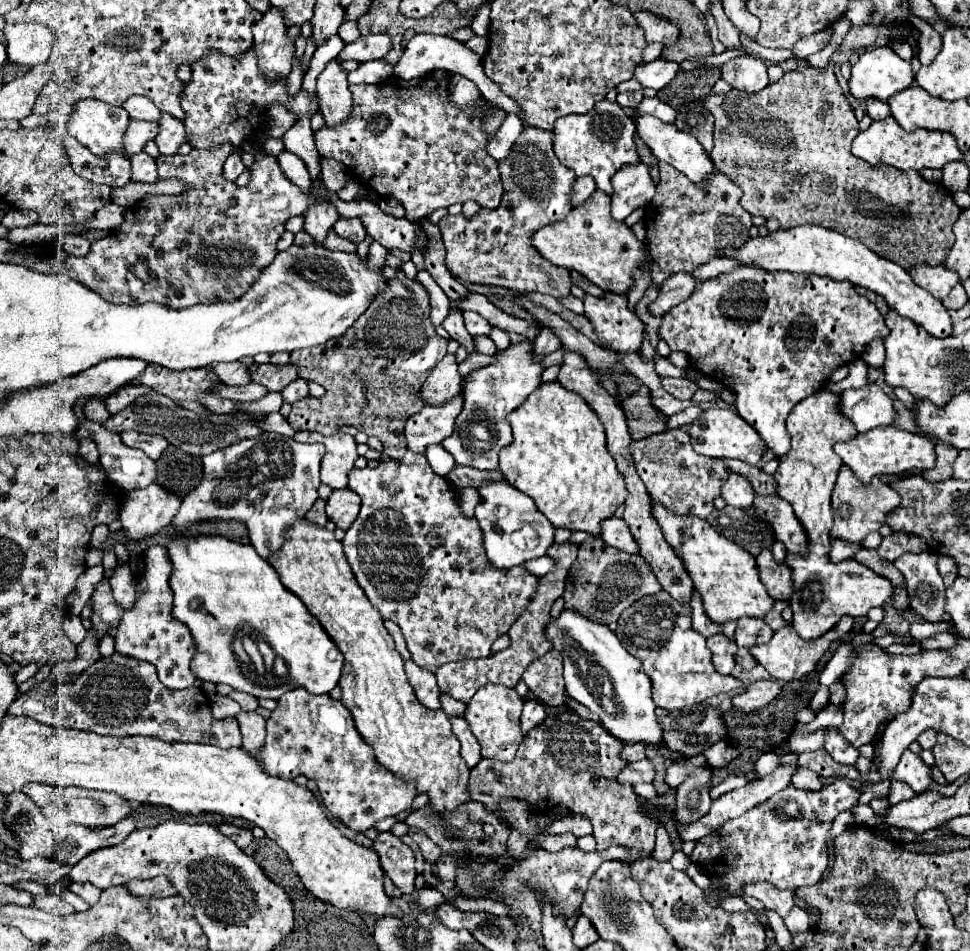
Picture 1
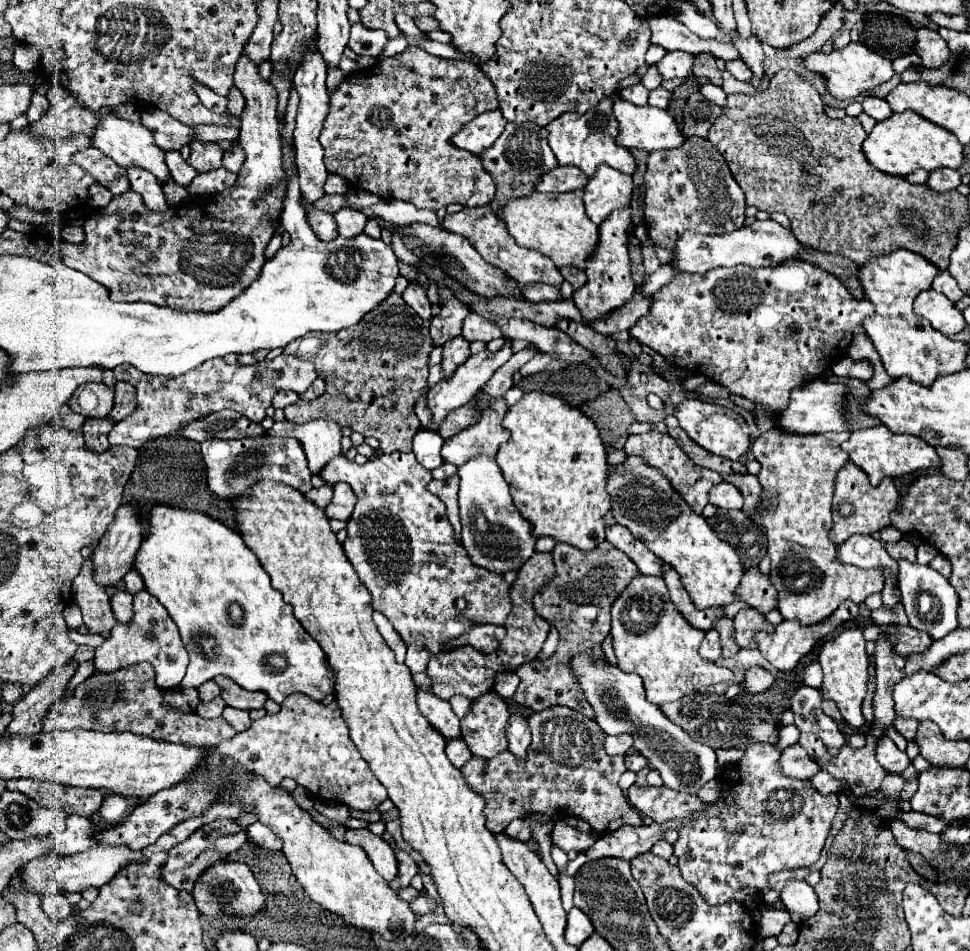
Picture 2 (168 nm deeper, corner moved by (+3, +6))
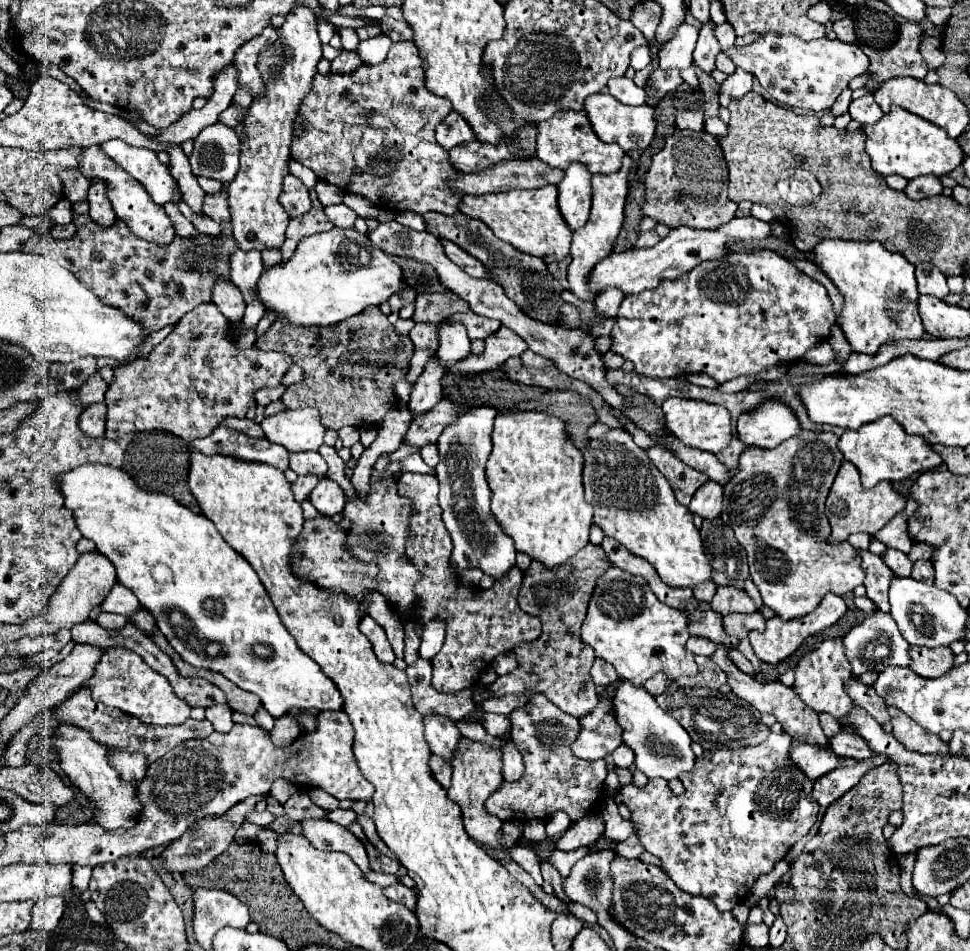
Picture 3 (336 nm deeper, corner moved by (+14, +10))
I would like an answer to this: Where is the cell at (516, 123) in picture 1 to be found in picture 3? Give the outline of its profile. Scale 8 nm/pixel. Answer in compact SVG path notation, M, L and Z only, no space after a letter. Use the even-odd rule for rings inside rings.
M450 112L436 128L436 140L442 148L450 150L458 144L470 142L474 140L474 132L468 128L468 122L458 114L458 112Z

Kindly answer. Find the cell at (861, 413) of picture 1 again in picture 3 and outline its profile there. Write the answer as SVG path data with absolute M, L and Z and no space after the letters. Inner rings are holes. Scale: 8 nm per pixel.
M768 400L754 412L746 412L738 418L738 440L744 448L776 448L798 432L800 424L794 412L778 400Z

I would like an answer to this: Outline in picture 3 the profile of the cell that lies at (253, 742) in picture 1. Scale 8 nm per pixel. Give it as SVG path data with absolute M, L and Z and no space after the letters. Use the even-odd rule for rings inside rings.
M216 704L216 706L206 708L206 720L210 720L212 726L214 726L214 730L218 730L222 734L230 732L232 726L234 726L234 722L232 722L232 710L226 704Z

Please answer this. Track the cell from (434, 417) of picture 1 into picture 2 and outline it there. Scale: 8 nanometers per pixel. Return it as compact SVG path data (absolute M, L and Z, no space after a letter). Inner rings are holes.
M511 340L505 342L505 346L499 352L481 352L475 356L469 356L465 364L461 364L453 376L447 376L445 380L441 380L437 386L433 386L427 394L427 408L431 410L431 426L427 430L435 430L437 432L437 424L445 422L445 416L449 416L449 412L453 412L453 408L459 408L459 404L467 404L477 392L479 388L495 374L497 368L501 368L509 358L513 356L511 352Z

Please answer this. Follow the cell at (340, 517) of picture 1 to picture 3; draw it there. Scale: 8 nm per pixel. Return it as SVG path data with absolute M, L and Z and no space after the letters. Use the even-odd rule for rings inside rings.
M320 478L316 488L310 492L310 502L314 504L314 508L320 514L334 516L334 514L344 510L346 498L344 498L342 488L336 482L332 482L328 478Z

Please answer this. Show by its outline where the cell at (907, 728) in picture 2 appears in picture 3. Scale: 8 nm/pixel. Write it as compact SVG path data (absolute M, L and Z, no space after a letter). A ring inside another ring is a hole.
M850 678L846 682L846 692L852 698L852 702L856 706L862 706L878 724L884 724L890 720L886 704L880 700L880 696L874 692L872 686L862 684L858 678Z

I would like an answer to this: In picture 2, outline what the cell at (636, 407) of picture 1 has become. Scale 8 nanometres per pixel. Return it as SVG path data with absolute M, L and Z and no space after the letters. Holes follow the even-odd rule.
M609 390L595 400L585 402L581 410L597 424L605 446L619 450L625 446L625 438L629 436L627 428L635 422L635 416L629 412L619 390Z

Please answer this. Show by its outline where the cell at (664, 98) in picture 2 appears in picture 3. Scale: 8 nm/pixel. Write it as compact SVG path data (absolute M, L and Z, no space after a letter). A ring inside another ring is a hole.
M660 68L660 70L654 70L650 74L650 82L654 84L656 92L646 102L650 106L656 106L658 104L658 98L664 98L668 92L672 92L674 88L678 88L682 84L682 78L680 78L680 72L676 68L672 68L672 70L662 70Z

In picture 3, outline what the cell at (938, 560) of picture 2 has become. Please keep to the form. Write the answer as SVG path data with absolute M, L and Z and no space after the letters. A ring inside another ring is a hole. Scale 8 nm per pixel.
M918 560L914 562L914 568L912 568L912 574L910 574L914 580L924 580L928 584L934 582L934 568L932 568L932 562L930 560Z

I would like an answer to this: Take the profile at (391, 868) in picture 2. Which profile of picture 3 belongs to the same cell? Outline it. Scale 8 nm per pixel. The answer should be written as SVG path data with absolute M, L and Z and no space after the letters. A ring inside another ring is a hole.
M326 818L304 820L300 824L302 824L302 836L308 838L314 848L328 850L328 852L344 852L354 860L354 864L358 864L362 872L370 870L368 856L366 856L362 842L352 832L348 832L344 826L334 824Z

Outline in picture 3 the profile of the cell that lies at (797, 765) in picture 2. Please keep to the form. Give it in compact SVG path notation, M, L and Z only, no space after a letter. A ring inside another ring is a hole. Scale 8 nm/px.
M810 744L794 746L790 750L790 758L798 764L798 768L810 780L818 780L820 776L824 776L840 766L840 756L836 756L830 750L818 748L818 746L810 746Z

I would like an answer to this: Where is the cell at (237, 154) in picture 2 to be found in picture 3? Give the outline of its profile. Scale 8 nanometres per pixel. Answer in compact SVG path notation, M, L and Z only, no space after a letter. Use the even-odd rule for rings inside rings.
M222 122L206 126L194 138L194 150L188 156L194 176L206 176L224 186L234 180L240 164L240 138Z

